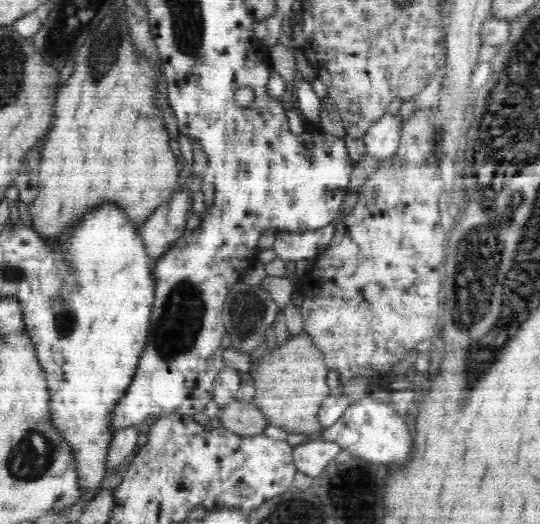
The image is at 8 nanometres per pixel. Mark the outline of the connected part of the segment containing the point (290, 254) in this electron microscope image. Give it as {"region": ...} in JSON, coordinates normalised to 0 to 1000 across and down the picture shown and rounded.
{"region":[[[619,424],[561,443],[519,443],[506,466],[506,479],[522,496],[544,498],[581,492],[613,464],[622,437]]]}

